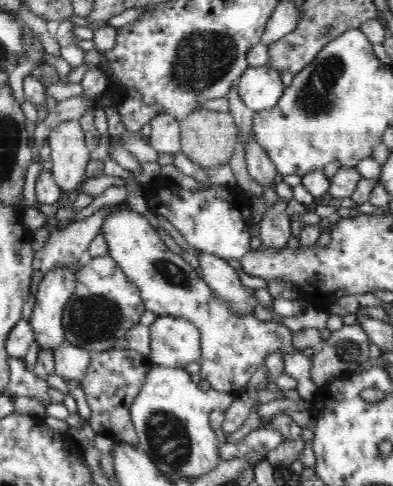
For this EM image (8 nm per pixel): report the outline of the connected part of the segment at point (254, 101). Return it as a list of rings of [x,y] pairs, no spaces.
[[[249,66],[238,80],[238,94],[244,105],[255,112],[273,108],[287,87],[280,75],[270,66]]]

